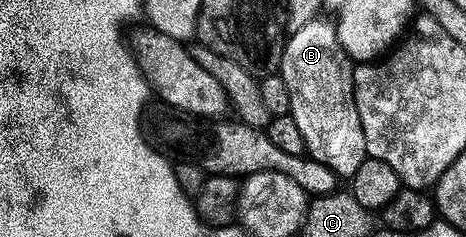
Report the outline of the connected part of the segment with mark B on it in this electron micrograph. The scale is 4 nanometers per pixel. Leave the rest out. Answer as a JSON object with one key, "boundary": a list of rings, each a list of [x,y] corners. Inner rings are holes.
{"boundary":[[[314,19],[285,39],[278,75],[282,82],[286,82],[286,90],[290,90],[290,115],[294,118],[298,130],[302,130],[307,155],[330,166],[330,170],[334,170],[340,178],[351,178],[358,166],[362,166],[362,162],[369,157],[366,150],[366,134],[362,134],[362,122],[358,118],[358,110],[352,97],[352,85],[348,82],[336,84],[336,76],[351,77],[352,69],[353,65],[336,40],[336,25],[331,19]]]}

